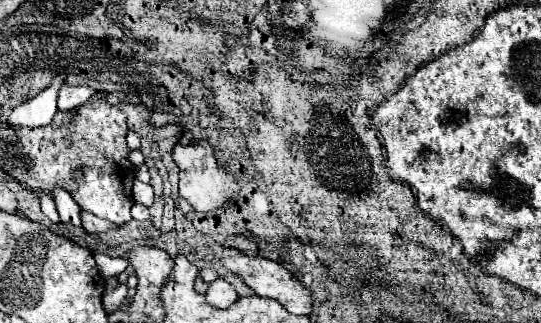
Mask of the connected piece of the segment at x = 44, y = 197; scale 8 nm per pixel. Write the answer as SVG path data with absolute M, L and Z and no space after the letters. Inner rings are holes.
M36 189L36 193L38 193L38 197L40 197L40 203L42 203L42 211L44 211L44 215L46 215L52 223L58 223L60 217L58 217L58 211L56 211L54 199L52 199L48 193L44 193L44 189Z

